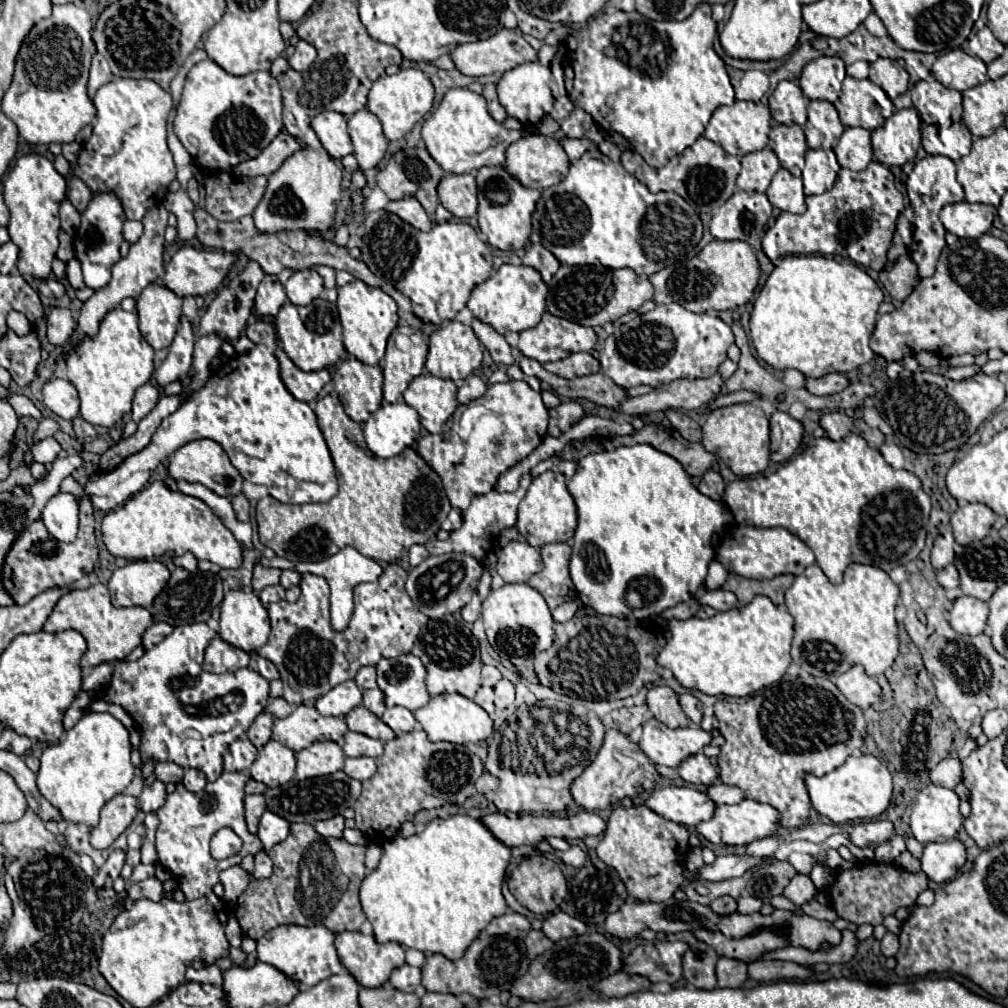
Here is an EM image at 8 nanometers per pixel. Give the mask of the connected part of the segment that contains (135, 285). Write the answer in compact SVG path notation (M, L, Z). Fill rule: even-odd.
M157 205L153 209L149 209L149 213L145 213L143 217L143 235L139 237L139 241L135 241L127 253L127 257L119 259L115 265L113 265L113 279L97 289L93 293L91 299L87 299L83 303L83 309L81 309L81 315L79 315L79 321L77 321L77 329L73 331L73 337L69 341L69 347L75 347L83 333L85 335L91 335L95 337L97 335L97 327L101 323L101 319L105 317L107 311L115 309L125 297L139 297L141 291L151 285L153 281L159 279L159 275L163 273L163 247L165 247L165 239L163 239L163 233L165 233L165 227L167 227L167 209L163 205Z

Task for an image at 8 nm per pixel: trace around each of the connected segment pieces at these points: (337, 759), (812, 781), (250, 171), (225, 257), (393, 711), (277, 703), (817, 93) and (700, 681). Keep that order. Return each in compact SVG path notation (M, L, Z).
M317 741L311 747L295 753L297 779L311 779L343 769L345 753L335 741Z
M875 755L849 757L841 767L823 777L807 775L805 785L817 813L829 817L837 825L847 821L875 819L891 801L891 773Z
M279 133L257 157L243 161L241 165L237 165L237 169L233 169L235 175L247 175L247 177L257 177L257 175L271 175L275 173L281 163L293 155L297 149L301 147L301 143L289 135L289 133Z
M183 245L177 249L173 259L165 265L165 277L163 285L171 289L175 295L185 297L185 295L207 295L215 291L223 279L229 273L229 267L233 265L235 255L233 253L221 253L221 251L209 251L209 249L195 249L191 245Z
M399 705L387 707L381 719L383 719L393 731L413 731L413 727L415 727L415 717L413 717L413 713L411 713L409 709L405 709L405 707L399 707Z
M275 697L271 699L271 703L265 707L267 713L271 713L273 717L287 717L293 711L293 705L289 705L283 697Z
M819 57L817 61L809 61L801 73L801 89L807 99L823 99L829 103L835 103L841 95L841 83L845 79L845 63L839 57Z
M755 597L745 607L735 607L723 613L717 613L709 619L669 619L665 621L665 627L671 631L671 639L667 645L659 651L657 663L661 667L667 667L673 671L675 679L687 687L687 689L699 689L705 695L731 695L731 697L745 697L753 695L755 691L779 681L789 663L789 649L793 639L793 617L785 611L773 605L767 597Z

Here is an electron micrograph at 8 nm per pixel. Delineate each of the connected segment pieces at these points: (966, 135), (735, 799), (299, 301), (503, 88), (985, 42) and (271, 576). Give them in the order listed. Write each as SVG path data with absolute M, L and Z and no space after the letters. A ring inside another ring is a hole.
M953 123L951 127L925 125L921 131L921 141L929 155L945 155L953 161L959 161L969 153L973 135L963 123Z
M713 783L713 785L709 785L709 787L703 787L701 789L711 801L715 801L717 805L721 805L721 803L729 803L729 805L733 805L733 803L739 803L741 799L743 799L743 791L741 789L737 789L737 787L731 787L731 785L725 785L725 783Z
M299 269L287 279L285 291L293 305L309 305L323 291L321 275L315 269Z
M523 63L523 65L501 75L501 79L497 83L499 103L505 107L509 117L515 117L525 127L535 127L553 109L555 99L551 95L549 81L551 81L551 69L549 67L543 67L541 63Z
M988 27L978 32L978 38L982 46L982 55L978 55L984 63L989 63L991 59L999 57L1005 49L1005 46L999 42Z
M255 565L255 569L253 569L253 589L259 593L267 585L277 585L279 583L279 575L281 575L281 569Z

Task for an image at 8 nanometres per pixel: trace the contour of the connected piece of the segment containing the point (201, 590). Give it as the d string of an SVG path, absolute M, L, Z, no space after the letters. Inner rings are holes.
M177 567L171 573L171 579L163 587L163 591L155 597L153 601L153 621L163 621L173 627L187 625L187 623L197 623L197 621L207 621L211 617L211 611L223 601L223 583L221 577L215 573L205 573L205 571L187 571L183 567Z

